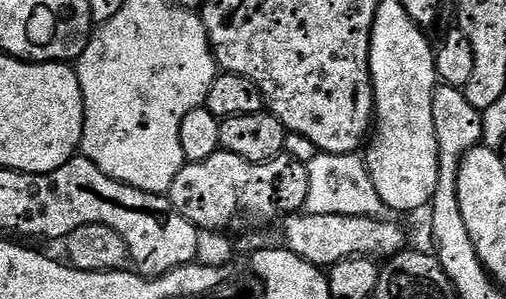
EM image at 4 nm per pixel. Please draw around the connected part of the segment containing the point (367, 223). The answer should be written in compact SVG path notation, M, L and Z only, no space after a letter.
M300 212L282 219L282 245L309 264L330 268L345 258L390 260L404 249L403 230L395 220L361 216L317 216Z

